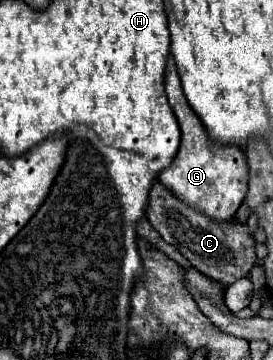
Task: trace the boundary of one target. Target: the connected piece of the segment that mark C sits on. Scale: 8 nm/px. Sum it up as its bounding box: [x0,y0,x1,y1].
[146,181,256,287]

